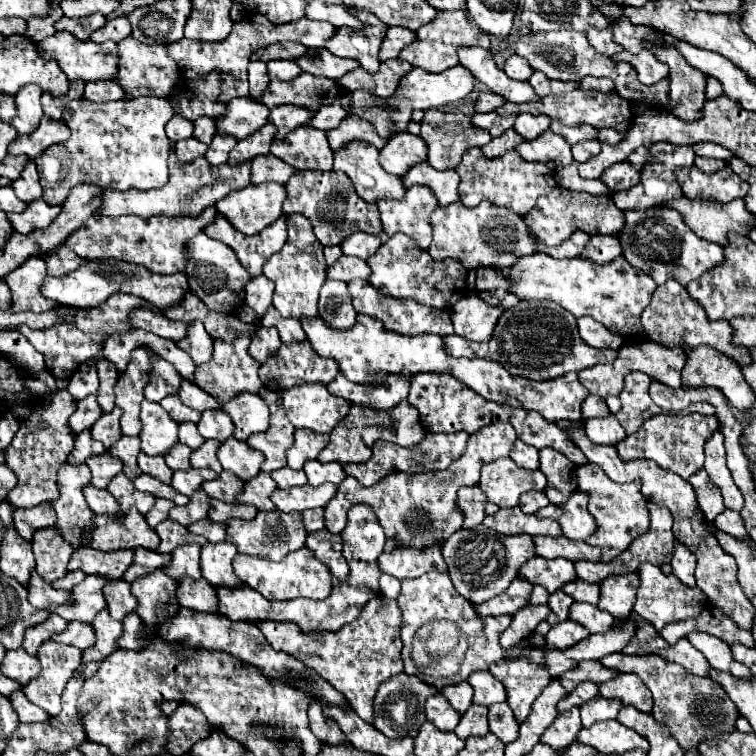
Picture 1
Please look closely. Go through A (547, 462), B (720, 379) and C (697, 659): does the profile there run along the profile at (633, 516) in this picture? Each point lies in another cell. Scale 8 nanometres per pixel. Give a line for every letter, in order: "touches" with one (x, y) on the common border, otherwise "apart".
A: touches (575, 478)
B: apart
C: apart

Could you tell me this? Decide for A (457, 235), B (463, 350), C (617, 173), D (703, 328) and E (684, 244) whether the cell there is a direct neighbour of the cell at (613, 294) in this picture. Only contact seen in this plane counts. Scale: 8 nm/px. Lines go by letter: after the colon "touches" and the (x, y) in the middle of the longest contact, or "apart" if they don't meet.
A: touches (515, 262)
B: touches (554, 302)
C: apart
D: touches (643, 310)
E: touches (641, 269)

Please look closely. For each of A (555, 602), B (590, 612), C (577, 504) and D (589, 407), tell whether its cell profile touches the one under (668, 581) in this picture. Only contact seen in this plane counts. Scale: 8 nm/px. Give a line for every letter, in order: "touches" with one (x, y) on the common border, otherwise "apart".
A: apart
B: apart
C: apart
D: apart

